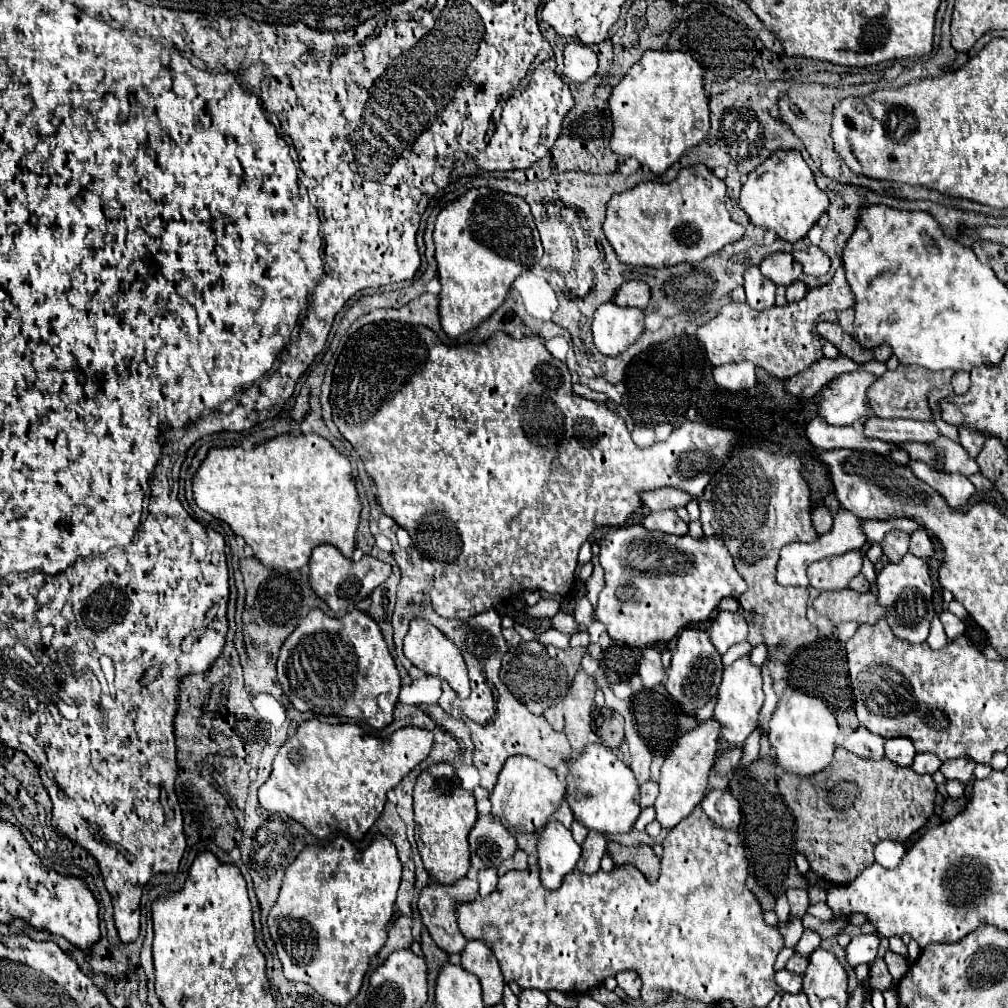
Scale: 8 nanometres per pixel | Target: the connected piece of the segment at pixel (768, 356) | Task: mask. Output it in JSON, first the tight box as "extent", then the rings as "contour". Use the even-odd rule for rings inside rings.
{"extent":[697,268,853,378],"contour":[[[839,268],[829,284],[809,290],[803,300],[787,306],[773,306],[769,310],[755,312],[749,304],[731,302],[723,306],[711,322],[699,326],[697,338],[713,366],[749,360],[757,368],[763,368],[773,376],[789,378],[809,368],[815,360],[823,358],[821,342],[817,342],[817,336],[813,334],[815,320],[823,312],[841,310],[849,306],[853,306],[853,294],[845,280],[843,268]]]}

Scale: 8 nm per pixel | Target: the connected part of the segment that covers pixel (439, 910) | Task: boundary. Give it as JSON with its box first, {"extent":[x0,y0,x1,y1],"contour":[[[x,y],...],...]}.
{"extent":[417,878,479,954],"contour":[[[461,878],[461,880],[453,882],[451,886],[447,886],[447,884],[429,884],[419,894],[417,906],[419,906],[419,912],[421,912],[421,920],[423,920],[425,928],[429,930],[431,938],[435,940],[435,944],[441,950],[445,950],[447,954],[459,954],[467,944],[467,938],[461,934],[461,930],[457,926],[453,906],[455,906],[455,902],[471,902],[471,900],[475,900],[477,892],[479,892],[479,884],[477,884],[475,878]]]}

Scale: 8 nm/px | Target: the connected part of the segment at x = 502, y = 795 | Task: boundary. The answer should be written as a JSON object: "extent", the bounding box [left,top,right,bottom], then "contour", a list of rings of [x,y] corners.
{"extent":[489,756,565,832],"contour":[[[511,756],[505,762],[499,780],[489,796],[493,804],[491,814],[495,814],[501,824],[509,828],[509,832],[541,832],[541,828],[545,828],[547,820],[559,808],[563,794],[565,784],[557,778],[555,770],[529,756]]]}

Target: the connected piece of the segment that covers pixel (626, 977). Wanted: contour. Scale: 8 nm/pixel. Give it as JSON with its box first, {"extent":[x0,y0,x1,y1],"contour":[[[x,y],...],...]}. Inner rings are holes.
{"extent":[617,970,641,998],"contour":[[[627,970],[627,972],[619,972],[617,976],[617,986],[619,988],[623,988],[625,992],[627,992],[627,996],[629,998],[639,998],[639,988],[641,988],[641,980],[639,980],[639,976],[637,976],[637,972],[633,972],[633,970]]]}

